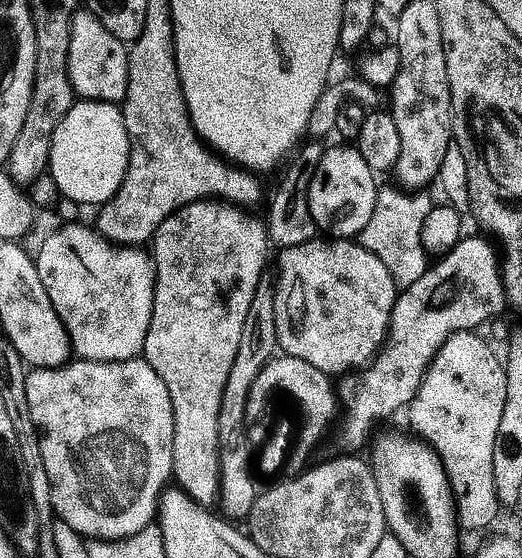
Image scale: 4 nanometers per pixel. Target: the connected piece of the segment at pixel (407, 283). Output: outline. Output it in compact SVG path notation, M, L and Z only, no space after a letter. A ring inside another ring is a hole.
M386 184L380 188L377 207L361 235L361 243L369 252L377 255L377 259L381 259L385 267L389 267L389 275L393 275L395 284L400 290L404 290L413 287L429 268L429 254L424 245L424 233L426 220L429 219L433 208L433 200L431 201L427 193L399 188L401 189L394 189L393 186Z

